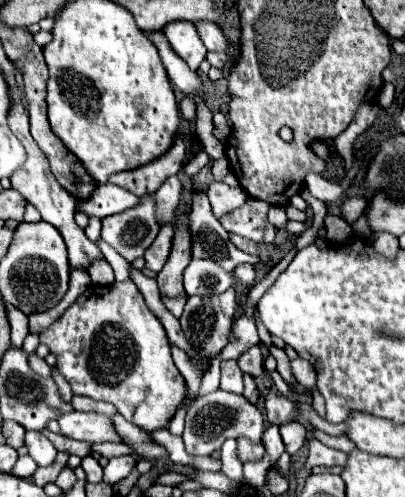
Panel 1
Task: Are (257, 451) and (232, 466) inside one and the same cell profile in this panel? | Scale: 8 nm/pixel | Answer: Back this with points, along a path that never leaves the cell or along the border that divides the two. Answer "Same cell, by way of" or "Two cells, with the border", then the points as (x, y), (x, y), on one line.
Two cells, with the border (237, 439), (238, 455), (241, 459), (241, 462), (244, 463)

